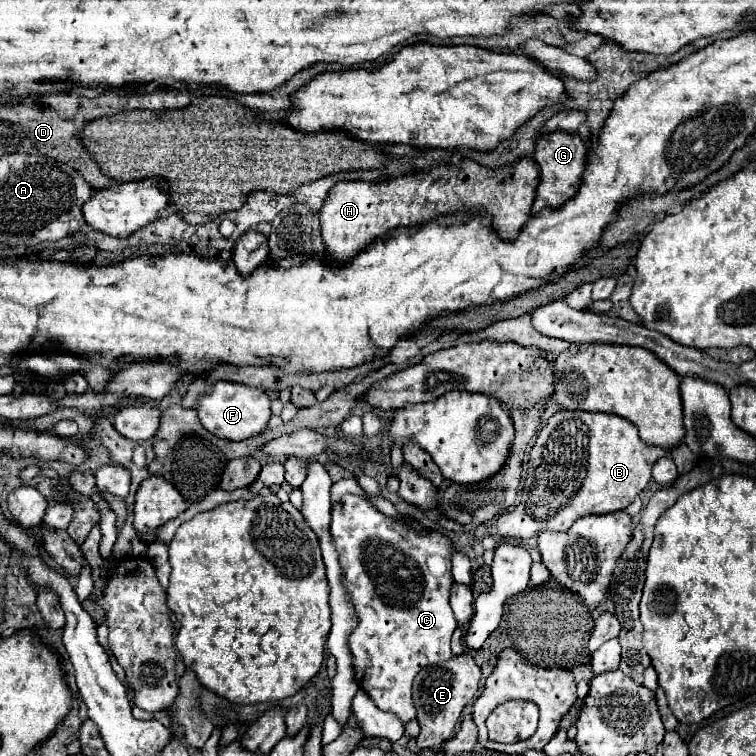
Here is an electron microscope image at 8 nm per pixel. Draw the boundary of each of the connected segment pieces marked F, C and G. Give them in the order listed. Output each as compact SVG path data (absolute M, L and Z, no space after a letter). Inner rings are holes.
M217 381L209 391L205 391L201 395L201 399L197 399L195 409L197 409L197 417L199 417L201 425L209 433L213 433L221 439L227 439L227 441L243 441L253 435L259 435L267 427L267 421L271 417L269 405L271 405L271 401L269 401L267 393L257 387Z
M343 495L331 507L331 513L331 535L345 573L345 587L359 615L359 625L349 637L355 679L359 687L367 691L367 695L371 695L379 709L391 711L403 723L409 723L417 713L411 701L413 679L423 667L431 663L449 661L453 657L449 649L451 635L457 627L453 611L449 607L449 593L453 585L449 559L453 553L453 545L447 537L435 531L429 531L429 535L417 535L399 521L383 515L367 497L361 495ZM435 561L441 561L439 571L435 567Z
M551 131L543 133L537 139L535 147L535 161L541 167L541 183L537 187L537 197L533 203L533 213L539 213L545 207L561 207L573 195L577 195L581 185L581 173L585 169L585 143L577 133L569 131Z

